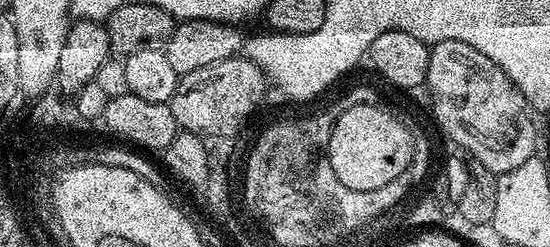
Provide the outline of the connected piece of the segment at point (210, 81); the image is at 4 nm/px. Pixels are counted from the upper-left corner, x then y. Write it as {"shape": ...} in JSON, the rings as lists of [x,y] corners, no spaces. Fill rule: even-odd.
{"shape":[[[239,55],[181,76],[169,103],[177,128],[208,139],[216,139],[218,134],[232,131],[238,119],[260,97],[262,77],[256,71],[256,66],[251,59]]]}

